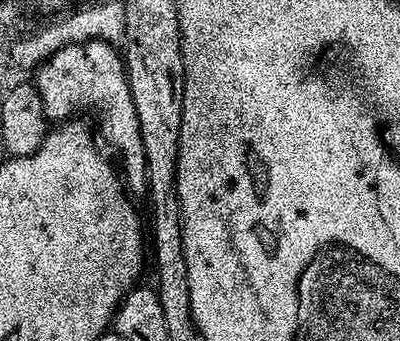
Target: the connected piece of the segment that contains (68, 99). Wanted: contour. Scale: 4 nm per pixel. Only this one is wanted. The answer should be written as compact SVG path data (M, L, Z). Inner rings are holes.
M94 36L89 42L75 42L58 48L34 70L34 85L42 96L44 114L53 123L71 119L79 110L93 110L100 121L99 137L103 145L120 157L118 170L122 181L133 195L143 195L148 188L146 152L142 148L142 132L138 128L138 112L128 87L128 73L124 70L121 51L111 46L111 41Z

